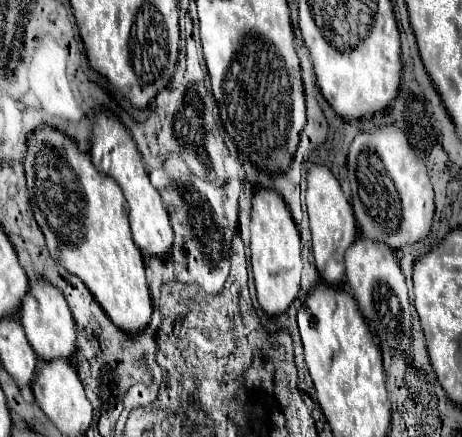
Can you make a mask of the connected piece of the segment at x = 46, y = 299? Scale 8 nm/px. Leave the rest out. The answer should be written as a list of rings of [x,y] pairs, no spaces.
[[[37,277],[29,283],[29,291],[19,309],[19,319],[21,319],[21,325],[27,333],[31,347],[35,349],[37,357],[49,361],[49,359],[57,359],[57,357],[69,359],[75,355],[77,337],[75,337],[75,321],[69,311],[69,305],[67,305],[61,289],[57,289],[55,285],[49,285],[49,281],[45,281],[43,277]]]

